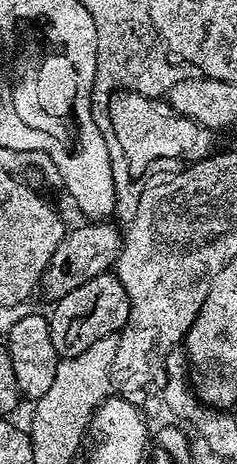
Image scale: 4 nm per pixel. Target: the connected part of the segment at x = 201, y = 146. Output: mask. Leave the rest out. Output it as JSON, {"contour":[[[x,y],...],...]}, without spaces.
{"contour":[[[117,91],[108,99],[108,118],[112,124],[110,133],[114,138],[114,144],[119,147],[125,166],[129,174],[132,175],[146,172],[155,161],[184,161],[180,163],[205,161],[206,158],[212,156],[217,148],[217,134],[213,130],[202,127],[189,117],[183,117],[180,113],[176,113],[164,99],[147,97],[141,93]]]}

